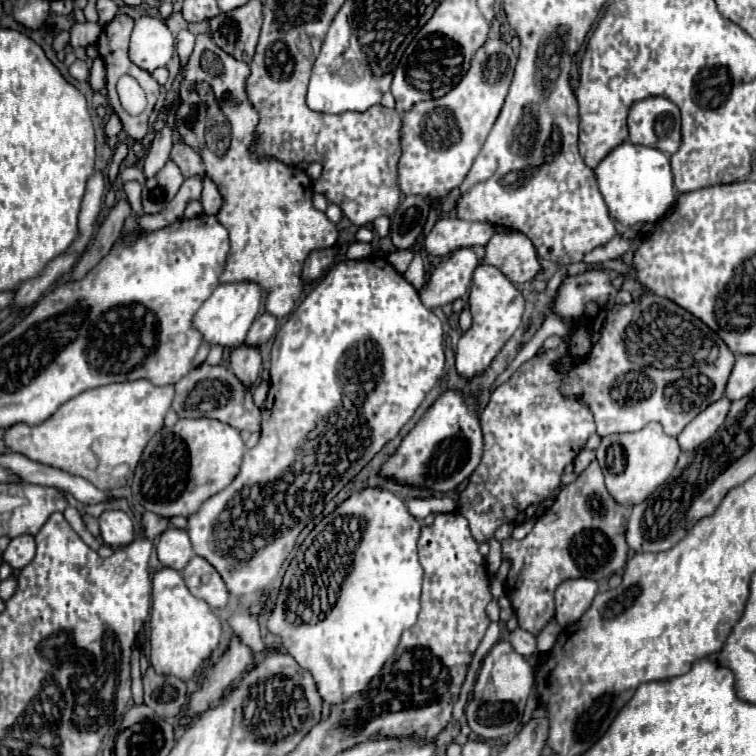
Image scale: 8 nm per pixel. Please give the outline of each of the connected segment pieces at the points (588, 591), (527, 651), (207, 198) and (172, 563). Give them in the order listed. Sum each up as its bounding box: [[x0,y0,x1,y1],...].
[[556,578,598,628],[510,628,536,658],[200,178,222,214],[156,528,194,572]]

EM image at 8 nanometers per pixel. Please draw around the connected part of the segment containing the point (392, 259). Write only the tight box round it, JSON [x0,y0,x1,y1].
[388,250,412,274]

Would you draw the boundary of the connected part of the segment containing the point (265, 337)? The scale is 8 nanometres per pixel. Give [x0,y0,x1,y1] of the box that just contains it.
[244,312,276,346]

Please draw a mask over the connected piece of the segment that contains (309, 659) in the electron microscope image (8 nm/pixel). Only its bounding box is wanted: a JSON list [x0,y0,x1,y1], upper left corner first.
[268,488,424,704]

